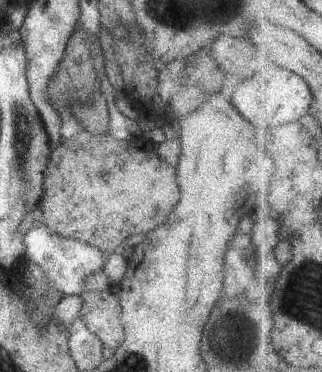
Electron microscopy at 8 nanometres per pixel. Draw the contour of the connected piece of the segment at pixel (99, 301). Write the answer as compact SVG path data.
M114 288L93 292L85 290L81 298L80 315L85 326L102 342L105 348L115 350L123 342L124 332L120 318L121 307Z

